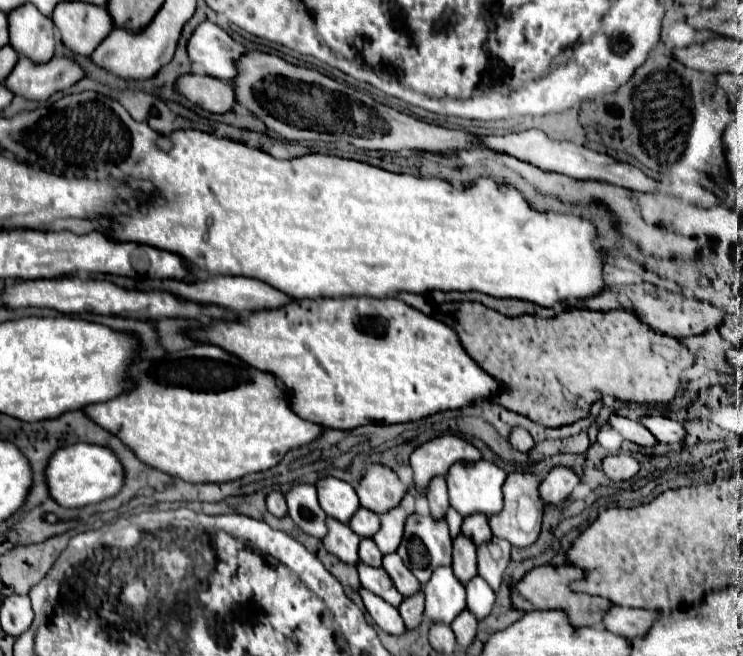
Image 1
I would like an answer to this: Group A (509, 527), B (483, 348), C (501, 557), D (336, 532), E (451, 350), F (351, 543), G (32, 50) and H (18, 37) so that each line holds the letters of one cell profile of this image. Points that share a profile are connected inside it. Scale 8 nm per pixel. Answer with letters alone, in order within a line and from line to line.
A
B
C
D F
E
G H

